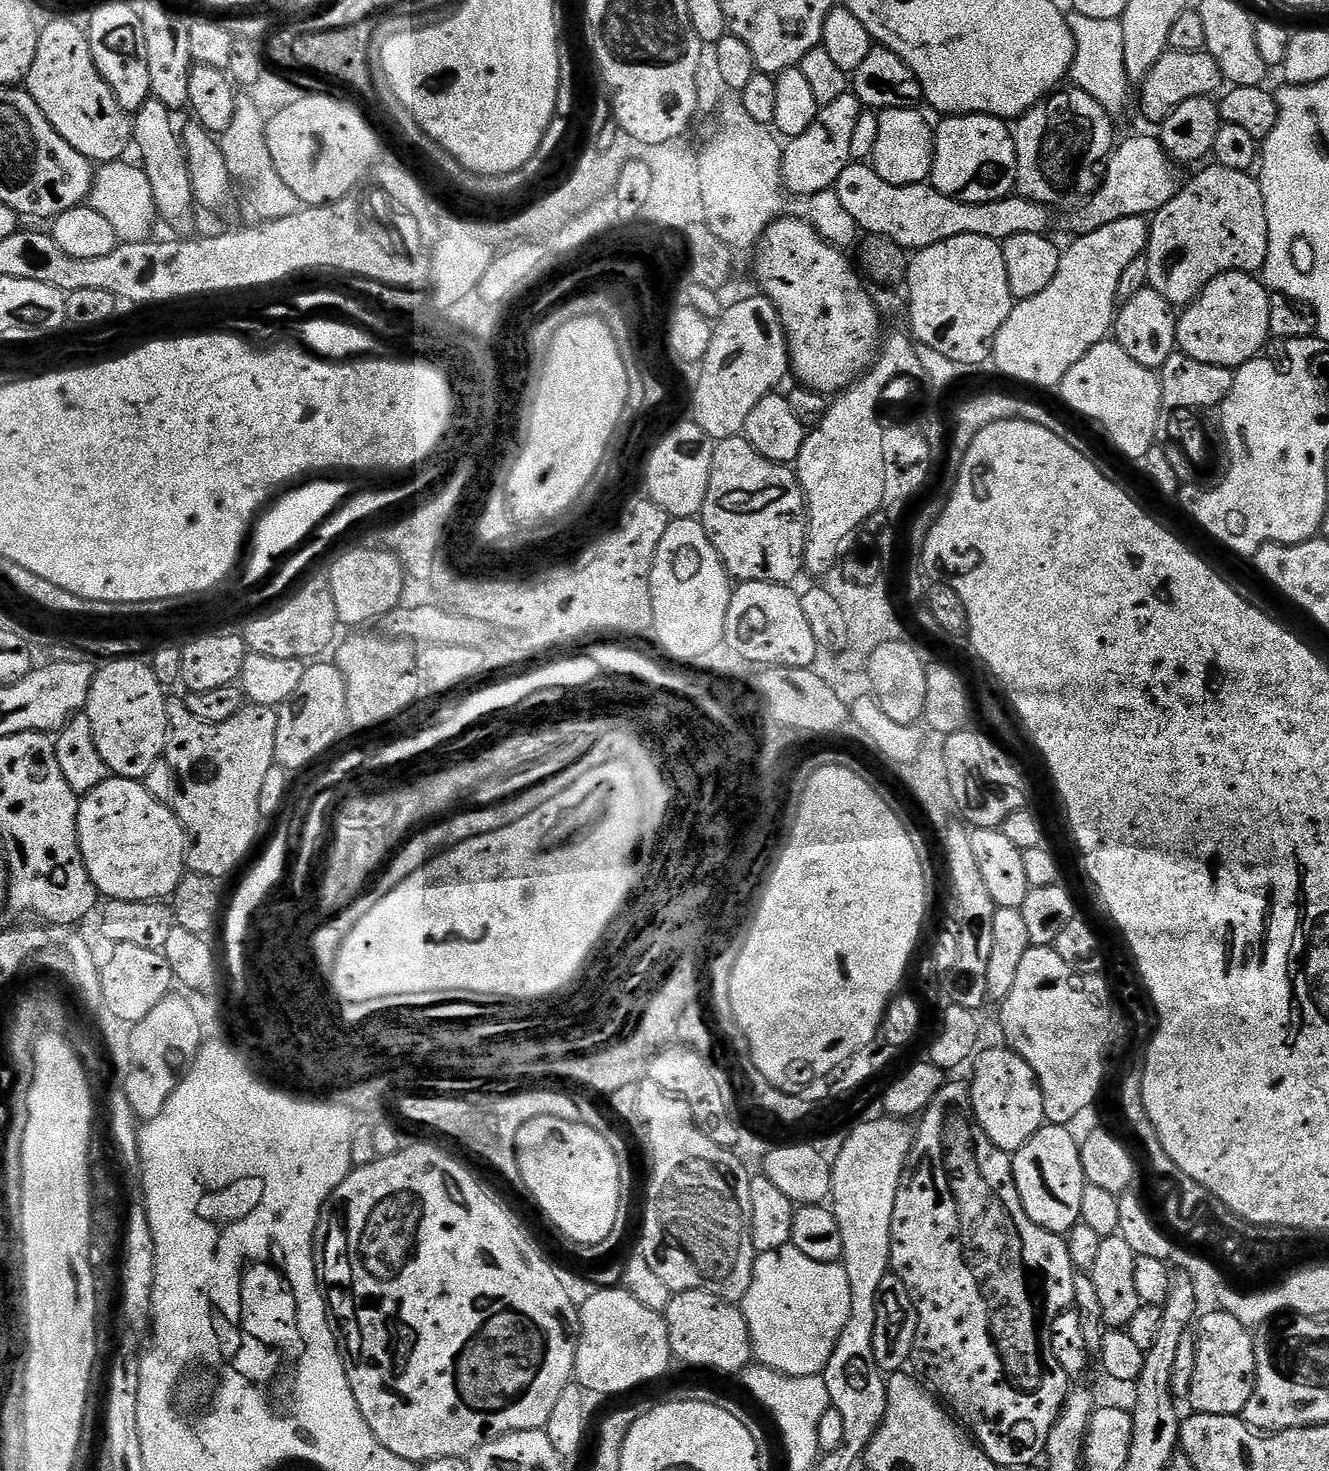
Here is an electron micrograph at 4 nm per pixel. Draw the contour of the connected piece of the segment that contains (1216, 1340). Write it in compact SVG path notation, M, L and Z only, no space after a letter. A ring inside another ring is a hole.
M1205 1311L1198 1320L1198 1360L1187 1403L1193 1413L1240 1416L1256 1385L1256 1341L1253 1333L1234 1314Z

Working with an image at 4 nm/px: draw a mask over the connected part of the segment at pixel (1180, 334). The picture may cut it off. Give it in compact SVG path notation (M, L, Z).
M1224 272L1203 288L1199 296L1179 313L1176 342L1179 351L1198 362L1235 370L1257 359L1273 331L1270 318L1269 289L1255 275L1247 272Z

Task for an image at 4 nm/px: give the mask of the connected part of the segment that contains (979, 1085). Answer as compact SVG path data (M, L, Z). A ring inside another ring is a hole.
M1001 1046L982 1052L975 1057L976 1069L970 1079L972 1115L994 1146L1003 1152L1015 1154L1023 1144L1030 1142L1030 1138L1034 1138L1037 1130L1045 1127L1042 1090L1034 1070L1030 1070L1025 1060L1011 1048Z

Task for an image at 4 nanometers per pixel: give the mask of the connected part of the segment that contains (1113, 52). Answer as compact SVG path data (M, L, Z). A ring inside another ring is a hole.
M1072 14L1068 16L1068 25L1076 43L1070 73L1071 83L1086 94L1090 94L1090 98L1094 98L1098 106L1107 110L1109 116L1119 118L1128 104L1128 87L1130 87L1126 74L1126 57L1122 50L1124 39L1119 19L1107 21Z

